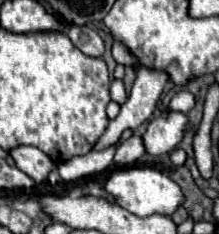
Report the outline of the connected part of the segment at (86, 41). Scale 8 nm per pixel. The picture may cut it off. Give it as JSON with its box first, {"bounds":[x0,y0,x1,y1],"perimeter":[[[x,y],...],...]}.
{"bounds":[68,25,104,57],"perimeter":[[[72,25],[68,29],[68,37],[82,53],[86,53],[90,57],[100,57],[104,53],[104,43],[102,43],[100,35],[96,31],[92,31],[90,27]]]}

